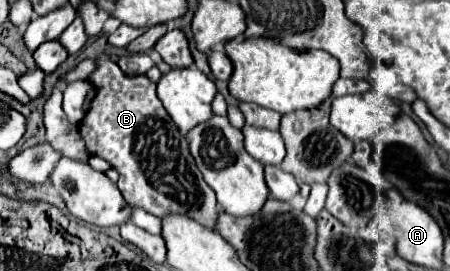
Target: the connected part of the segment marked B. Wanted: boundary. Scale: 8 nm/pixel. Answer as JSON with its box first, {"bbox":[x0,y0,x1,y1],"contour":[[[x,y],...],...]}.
{"bbox":[79,57,217,231],"contour":[[[109,57],[99,59],[99,69],[89,77],[89,81],[97,87],[97,95],[91,101],[91,109],[79,123],[79,133],[87,143],[87,149],[91,155],[97,155],[113,165],[113,169],[119,171],[117,187],[123,193],[125,201],[129,205],[137,205],[145,209],[147,213],[155,217],[167,217],[167,215],[187,215],[195,219],[199,225],[217,231],[217,203],[215,193],[209,189],[209,185],[203,181],[201,171],[197,169],[191,153],[189,143],[181,133],[177,133],[177,127],[173,121],[169,121],[169,113],[165,113],[157,93],[155,83],[151,83],[145,75],[129,77],[125,75],[117,63],[113,63]]]}

